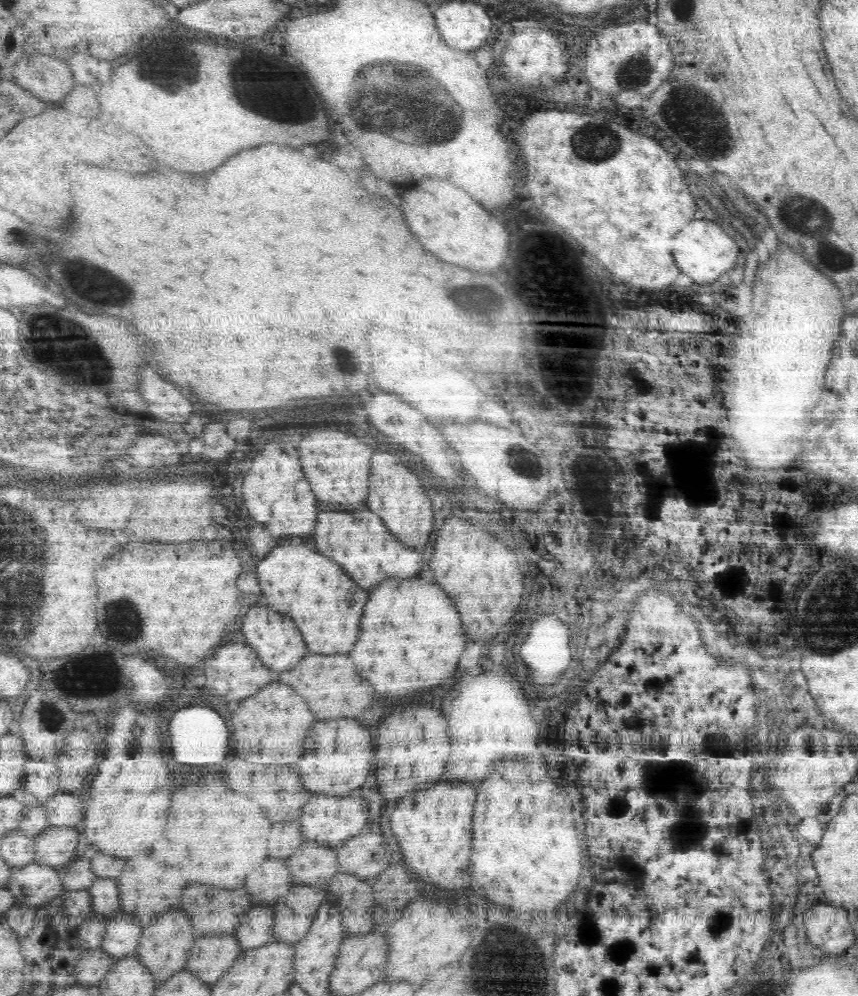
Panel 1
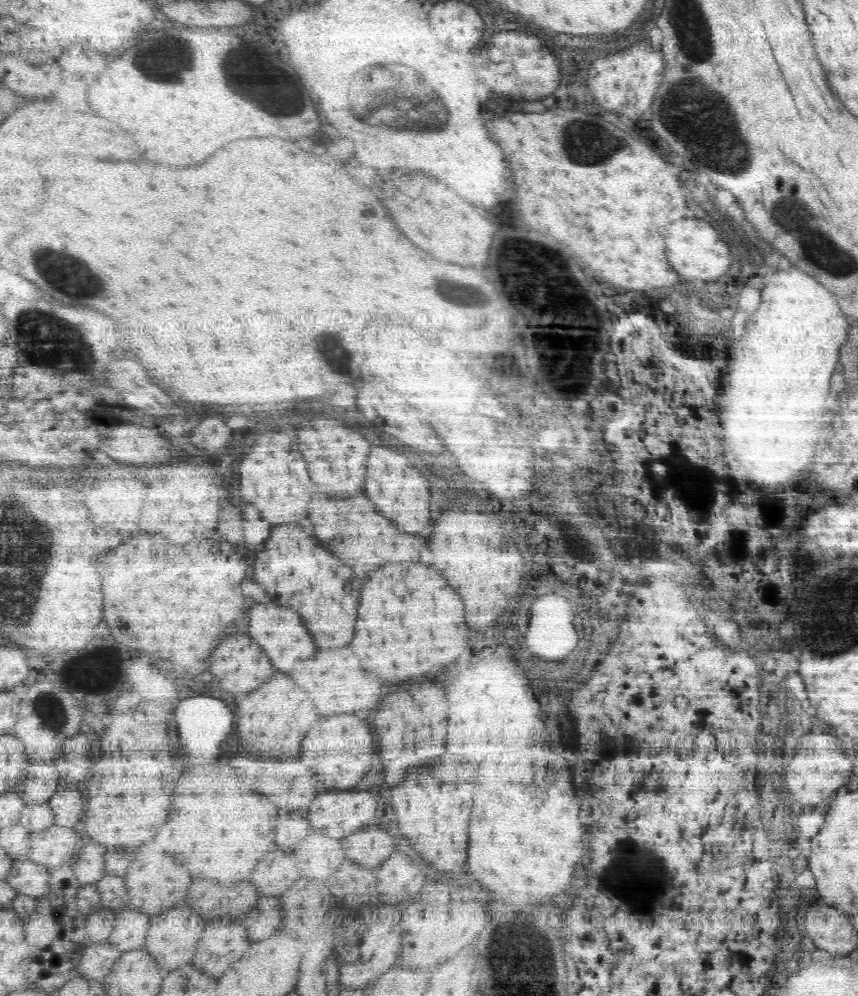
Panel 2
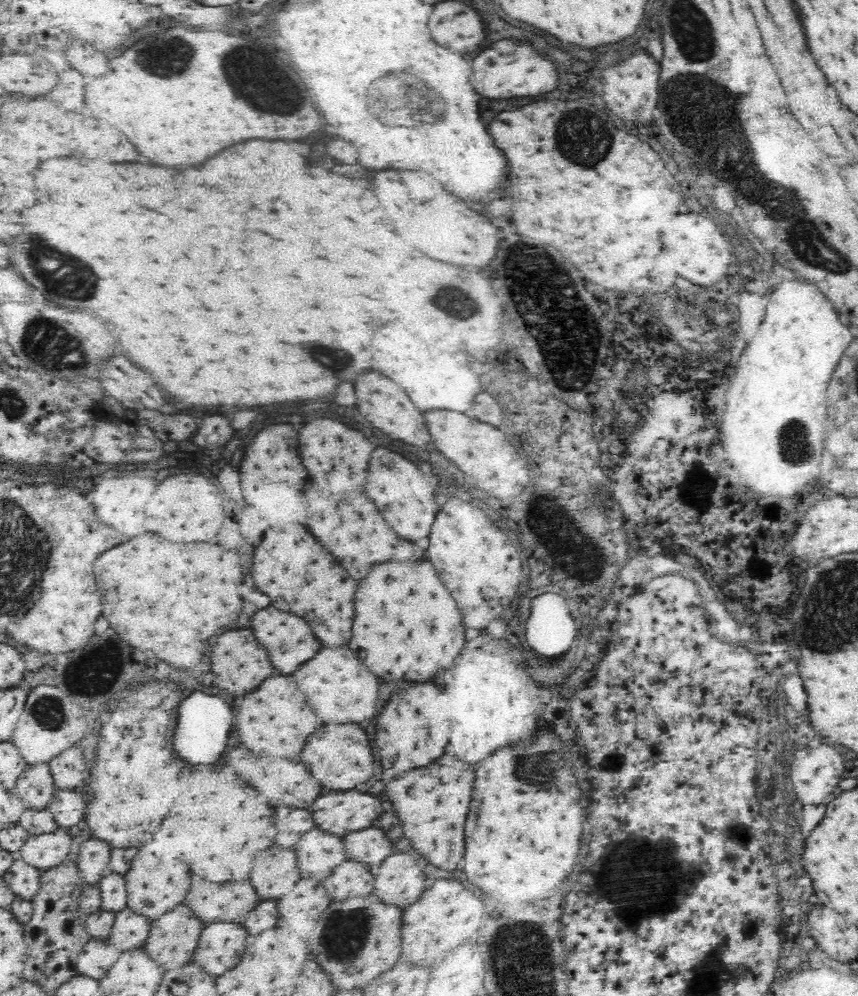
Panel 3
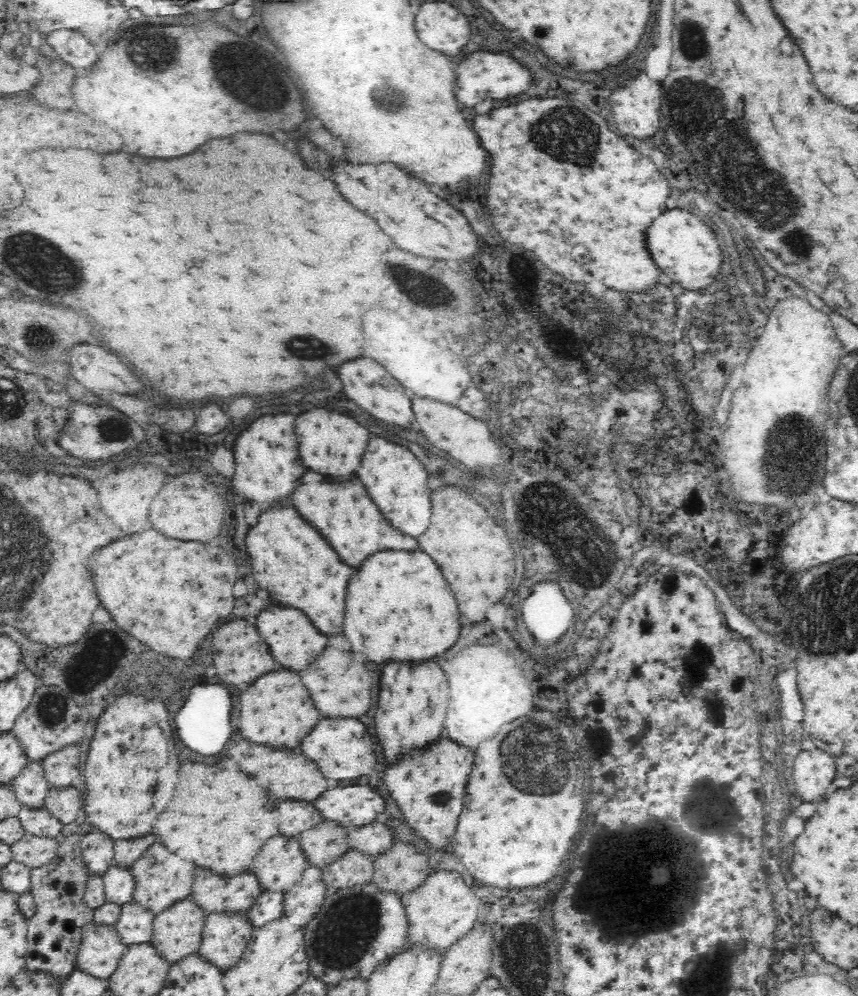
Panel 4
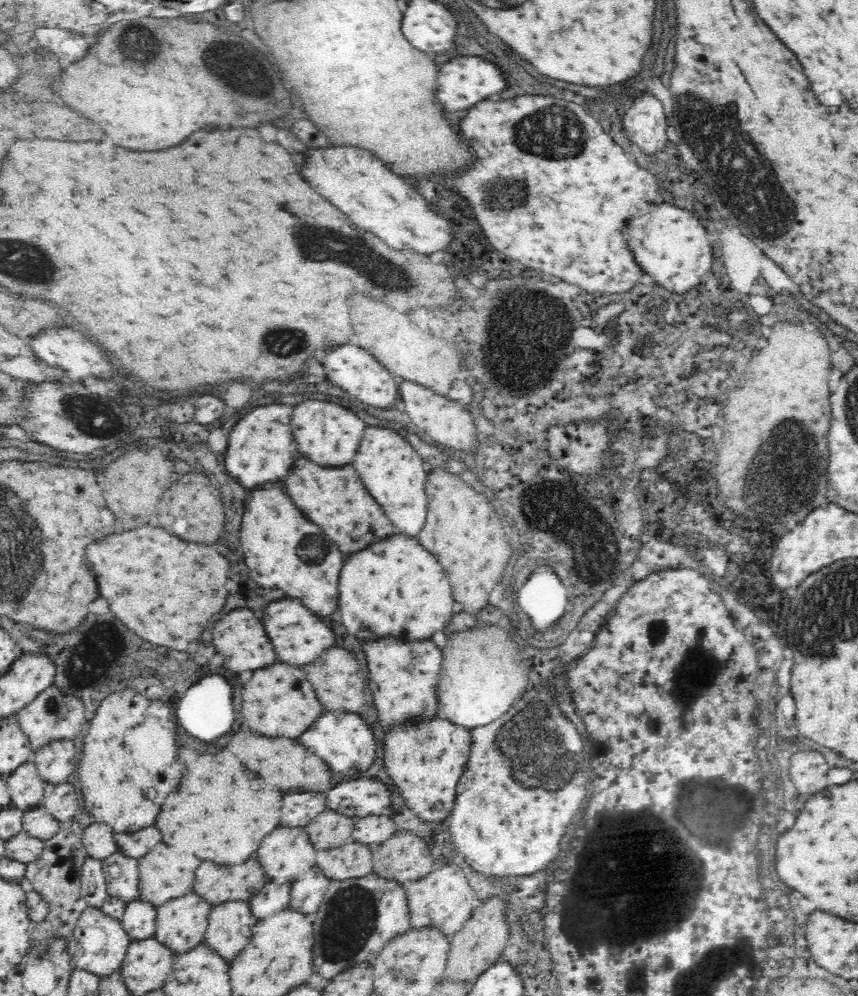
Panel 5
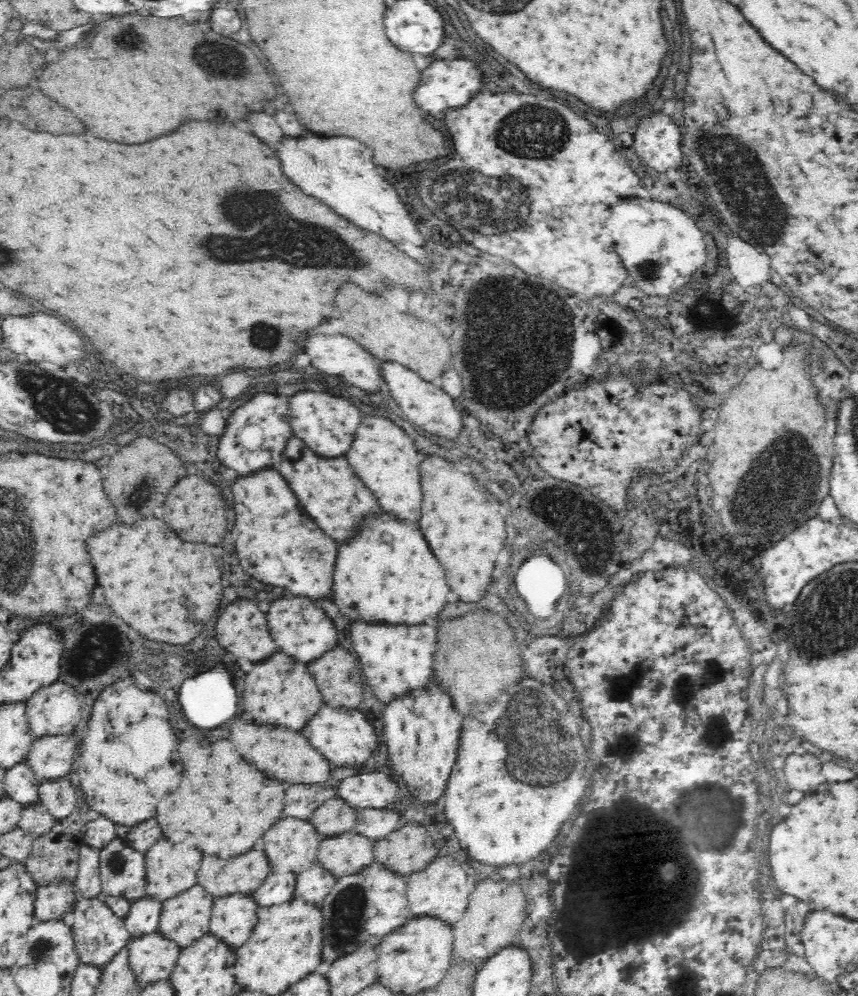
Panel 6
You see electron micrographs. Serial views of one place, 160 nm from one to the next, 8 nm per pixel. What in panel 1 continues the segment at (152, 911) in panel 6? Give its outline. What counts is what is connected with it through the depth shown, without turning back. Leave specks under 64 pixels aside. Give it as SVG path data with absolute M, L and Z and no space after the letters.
M121 912L106 920L107 929L101 949L116 959L136 953L144 926L136 918Z

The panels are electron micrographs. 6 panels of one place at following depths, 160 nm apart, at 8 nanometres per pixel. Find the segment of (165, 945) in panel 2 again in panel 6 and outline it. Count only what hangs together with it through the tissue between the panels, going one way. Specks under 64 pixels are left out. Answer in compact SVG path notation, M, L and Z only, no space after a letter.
M194 886L174 898L161 902L161 915L157 932L186 948L209 932L208 924L213 897Z

